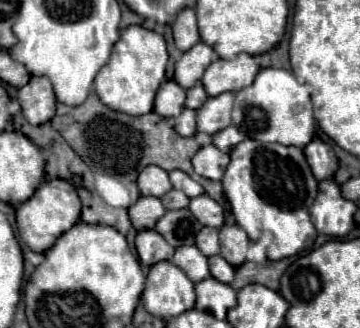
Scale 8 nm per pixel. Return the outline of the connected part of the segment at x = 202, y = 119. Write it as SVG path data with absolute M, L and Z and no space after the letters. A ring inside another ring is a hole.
M220 94L212 96L204 102L204 106L196 112L198 116L198 130L214 134L226 126L230 126L232 118L232 104L234 104L234 94Z

